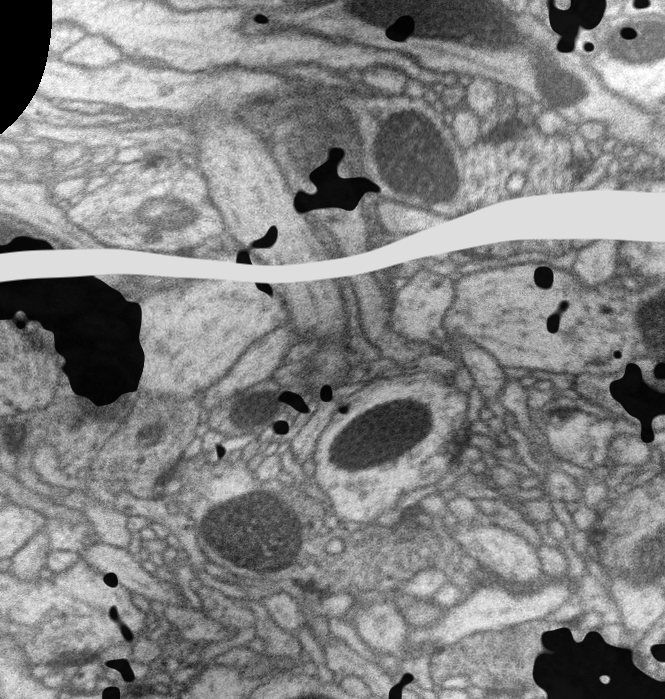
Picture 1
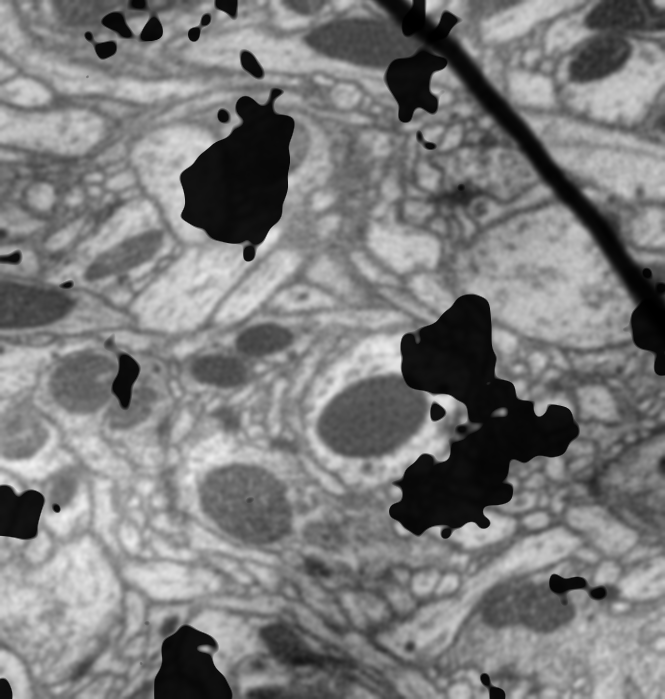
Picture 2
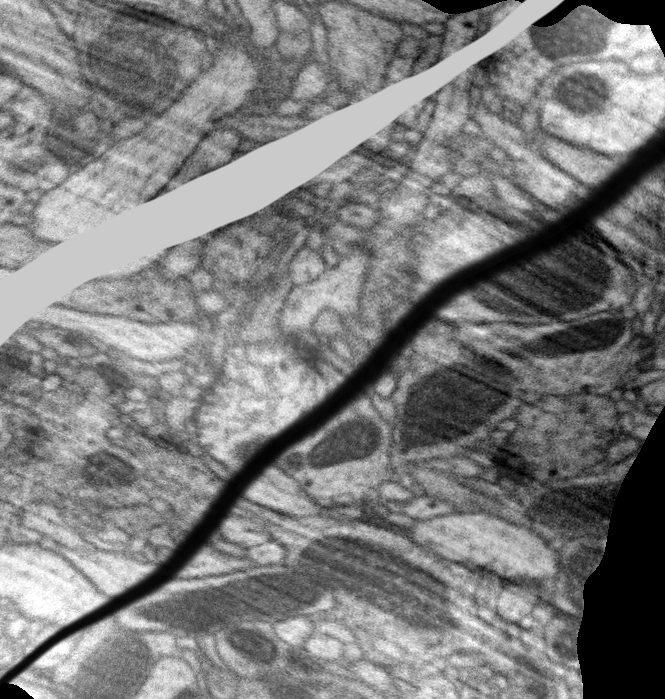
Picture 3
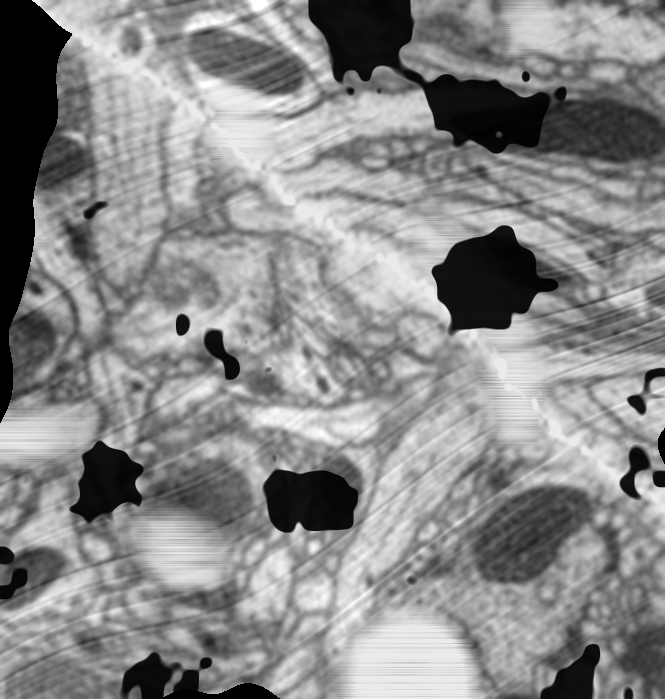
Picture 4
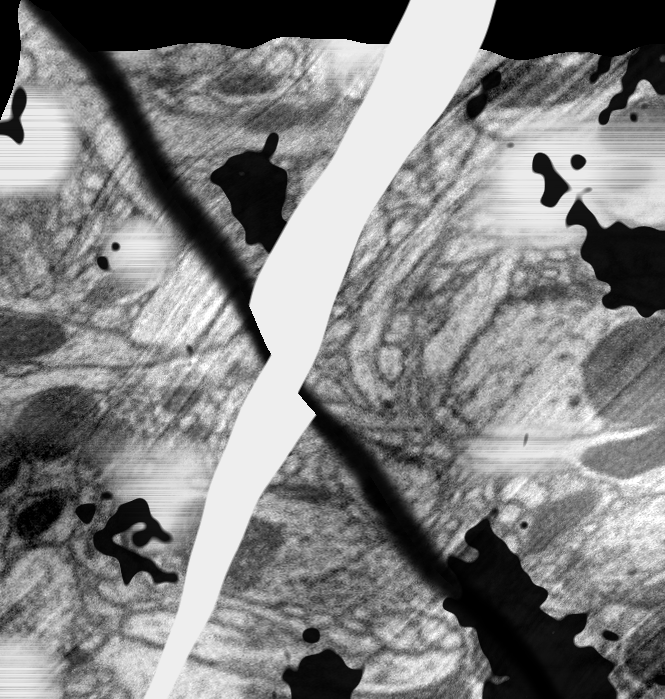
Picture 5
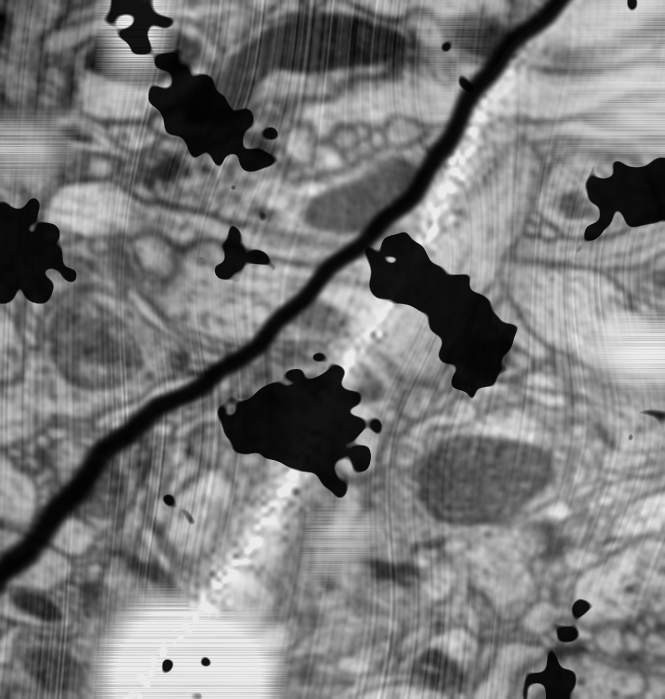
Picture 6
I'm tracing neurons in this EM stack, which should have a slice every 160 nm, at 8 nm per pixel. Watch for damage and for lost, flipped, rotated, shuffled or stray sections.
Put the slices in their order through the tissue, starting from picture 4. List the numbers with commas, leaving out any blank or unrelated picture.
4, 6, 1, 2, 5, 3

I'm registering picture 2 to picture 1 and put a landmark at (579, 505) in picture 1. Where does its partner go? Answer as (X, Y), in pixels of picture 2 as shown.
(554, 472)

